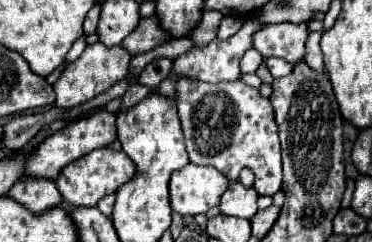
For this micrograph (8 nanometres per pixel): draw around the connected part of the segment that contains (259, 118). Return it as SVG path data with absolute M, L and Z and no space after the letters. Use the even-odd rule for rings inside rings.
M177 78L177 90L175 90L175 94L177 94L175 100L177 100L177 108L179 108L179 118L181 118L181 124L183 124L183 134L185 134L185 146L187 146L187 152L189 152L189 160L191 160L193 164L207 164L207 166L219 168L219 170L223 172L223 176L227 178L227 182L229 182L227 190L225 190L223 196L221 196L221 204L219 204L221 214L227 214L227 216L239 216L239 218L253 218L255 212L257 212L257 198L259 198L259 196L273 196L275 192L281 190L281 148L279 148L277 124L275 124L273 108L271 108L271 104L269 104L269 100L267 100L267 98L261 98L261 94L259 94L257 88L251 88L251 86L247 86L245 82L241 82L241 80L237 80L237 82L227 82L227 84L223 84L223 82L221 82L221 84L205 84L205 82L193 80L193 78ZM243 166L247 166L247 168L253 170L253 174L255 174L255 184L253 184L253 188L257 190L259 196L255 194L253 188L247 188L247 186L243 186L243 184L239 182L239 172L243 170Z

